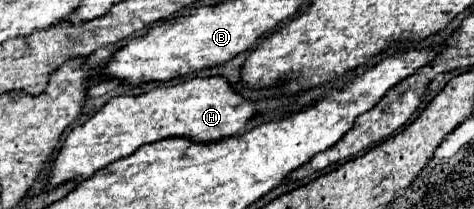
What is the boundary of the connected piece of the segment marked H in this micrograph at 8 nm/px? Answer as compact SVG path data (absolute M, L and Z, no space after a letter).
M223 76L191 78L179 84L159 84L143 96L119 96L111 98L95 116L85 124L73 128L49 172L49 186L61 186L63 182L83 182L97 170L111 162L131 156L139 146L165 140L165 138L191 138L201 144L221 140L223 136L235 136L241 132L253 116L255 102L243 100Z

